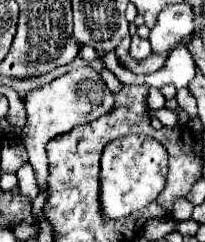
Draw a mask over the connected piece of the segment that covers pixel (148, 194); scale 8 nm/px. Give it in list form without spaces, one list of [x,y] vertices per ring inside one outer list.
[[[127,135],[117,137],[103,149],[103,165],[99,179],[99,203],[103,219],[121,219],[133,211],[145,209],[165,189],[167,179],[167,151],[153,137]]]

